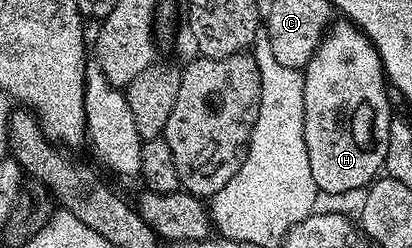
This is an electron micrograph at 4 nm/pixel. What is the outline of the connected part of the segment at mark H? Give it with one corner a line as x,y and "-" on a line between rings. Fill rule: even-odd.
347,20
333,21
302,73
306,156
310,160
310,176
314,176
317,191
321,195
363,191
374,176
385,169
390,126
394,117
392,106
388,103
387,90
390,90
390,86
374,44
354,23

